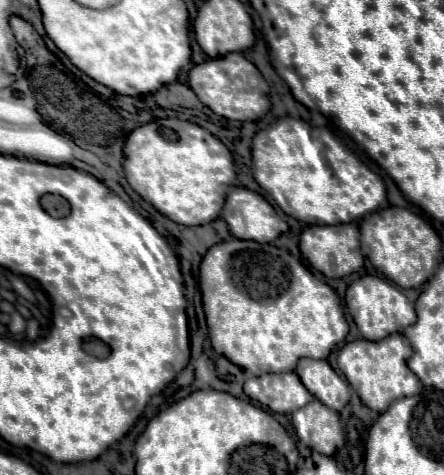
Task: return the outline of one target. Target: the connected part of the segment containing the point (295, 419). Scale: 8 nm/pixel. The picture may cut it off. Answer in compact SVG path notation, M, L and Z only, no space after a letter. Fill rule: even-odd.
M312 400L304 408L292 412L292 426L298 440L320 454L332 456L340 446L344 446L344 432L340 424L340 414ZM310 436L310 442L308 442Z

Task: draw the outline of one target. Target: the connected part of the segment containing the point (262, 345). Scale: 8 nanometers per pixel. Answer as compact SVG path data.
M230 238L212 246L200 264L200 290L214 350L254 376L268 372L292 372L296 362L304 356L328 358L332 348L344 342L348 334L338 294L302 266L288 250L280 250L274 244Z

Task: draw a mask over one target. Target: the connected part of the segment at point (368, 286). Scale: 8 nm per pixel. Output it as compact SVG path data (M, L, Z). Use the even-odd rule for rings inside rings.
M364 276L354 284L350 284L346 290L346 306L360 334L366 340L382 340L398 332L400 328L406 328L416 322L416 312L414 312L414 306L408 302L408 298L394 284L378 276Z

